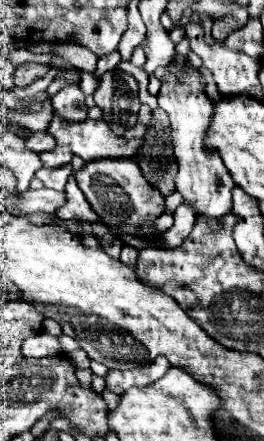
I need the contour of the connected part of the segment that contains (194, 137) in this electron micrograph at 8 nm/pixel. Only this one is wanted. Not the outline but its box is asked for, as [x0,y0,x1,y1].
[158,65,232,223]

